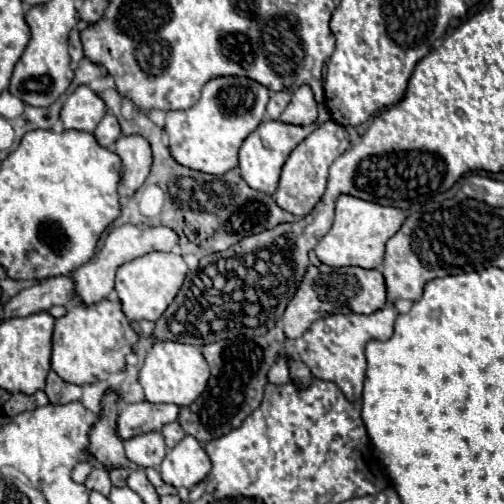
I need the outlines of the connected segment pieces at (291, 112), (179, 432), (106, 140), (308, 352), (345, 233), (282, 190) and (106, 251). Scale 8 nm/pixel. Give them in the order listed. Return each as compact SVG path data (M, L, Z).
M302 85L294 91L292 101L282 111L280 121L292 123L292 125L310 125L318 117L318 103L314 99L314 93L308 85Z
M174 421L174 423L168 423L168 425L162 427L162 435L164 435L164 439L166 439L166 445L172 449L186 433L184 433L184 429Z
M106 113L106 117L98 123L94 135L96 135L96 139L100 141L100 145L104 145L104 147L108 147L108 149L114 149L116 139L122 135L120 125L118 125L118 119L116 119L112 113Z
M388 305L380 311L374 311L370 315L358 315L358 313L346 313L346 315L328 315L310 325L310 329L298 337L298 339L286 339L284 343L284 355L278 357L278 361L268 371L268 381L274 385L284 383L282 379L286 375L286 359L294 359L296 353L302 363L306 363L314 377L334 381L340 391L352 399L358 401L362 397L362 383L364 383L364 371L366 371L366 359L364 359L364 347L370 339L386 341L392 337L394 321L398 311Z
M340 195L336 201L336 219L332 229L318 241L314 253L324 265L330 267L344 267L344 265L358 265L364 269L376 269L384 261L384 245L396 229L404 223L406 213L392 207L382 207L378 203L362 201L352 195Z
M326 121L324 125L320 125L316 131L312 131L288 157L286 165L282 167L282 175L276 193L274 193L274 199L276 203L298 215L298 217L304 217L306 213L312 211L312 207L320 201L324 189L326 189L326 179L328 179L328 167L332 165L332 161L336 157L340 157L346 149L350 147L348 143L348 133L346 129L336 123L336 121Z
M120 225L120 227L114 227L110 229L102 249L98 251L98 259L94 259L92 263L84 265L84 267L78 267L74 273L72 273L72 279L74 279L74 285L76 285L76 295L84 301L84 303L96 303L100 299L106 299L112 289L114 289L114 275L116 275L116 269L144 253L150 253L150 251L172 251L172 247L178 245L178 233L170 227L138 227L138 225Z

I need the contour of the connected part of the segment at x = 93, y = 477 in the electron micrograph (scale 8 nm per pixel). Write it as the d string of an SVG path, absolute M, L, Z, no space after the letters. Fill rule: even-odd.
M94 467L94 469L90 471L90 475L88 475L88 479L86 479L84 485L86 485L90 491L102 493L104 497L108 497L108 495L110 495L110 489L112 489L108 471L106 471L106 469L98 469L98 467Z

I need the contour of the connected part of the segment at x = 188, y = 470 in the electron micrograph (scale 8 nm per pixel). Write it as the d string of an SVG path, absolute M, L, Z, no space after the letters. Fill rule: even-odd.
M186 435L172 451L168 451L160 465L162 479L174 487L190 489L200 483L208 473L210 459L192 435Z

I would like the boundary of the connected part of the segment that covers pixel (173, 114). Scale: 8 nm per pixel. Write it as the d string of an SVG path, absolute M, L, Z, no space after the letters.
M214 77L210 79L198 103L182 111L166 111L166 131L172 157L190 167L212 175L224 175L238 165L242 141L266 119L268 89L250 77Z

